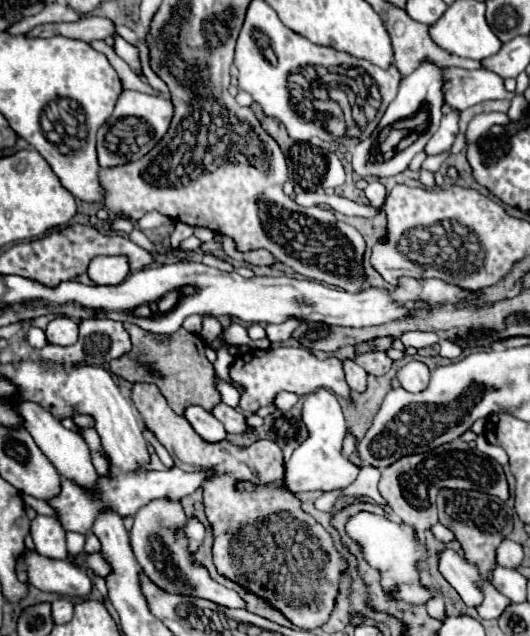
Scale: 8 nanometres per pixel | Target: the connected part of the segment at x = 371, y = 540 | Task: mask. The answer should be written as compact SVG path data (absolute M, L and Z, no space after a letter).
M361 512L347 522L347 532L351 538L355 538L363 544L367 562L381 572L381 582L393 598L401 598L409 604L423 604L429 600L431 592L421 588L419 572L415 568L415 562L419 558L421 560L425 558L423 556L423 544L415 542L415 532L411 526L407 526L403 522L393 522L393 520L375 516L369 512Z

